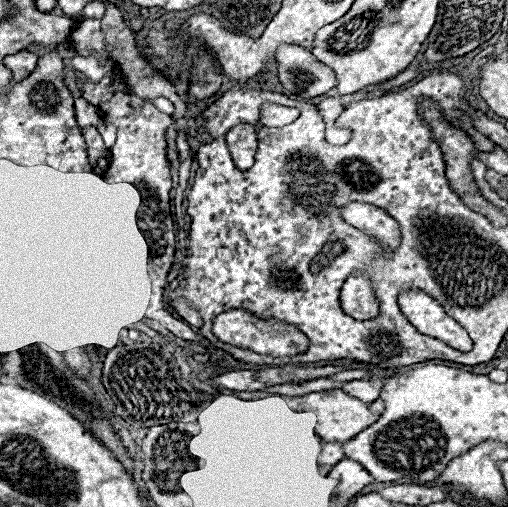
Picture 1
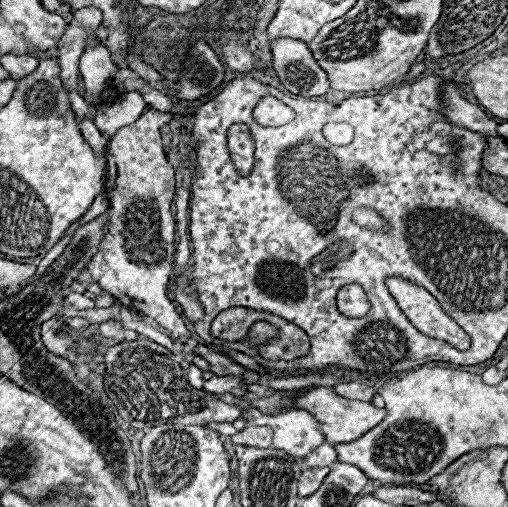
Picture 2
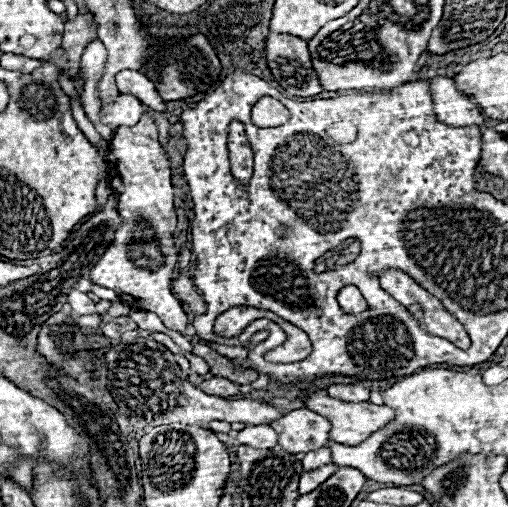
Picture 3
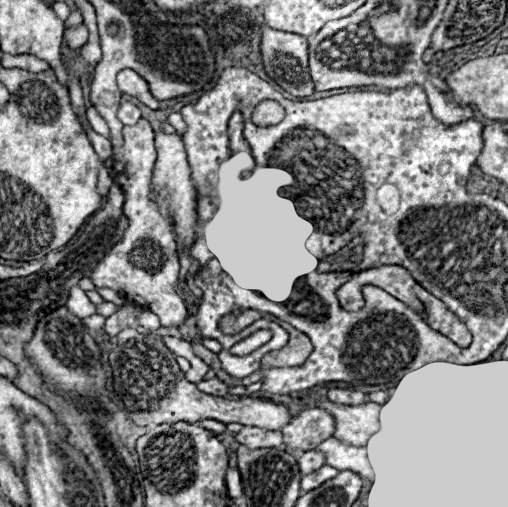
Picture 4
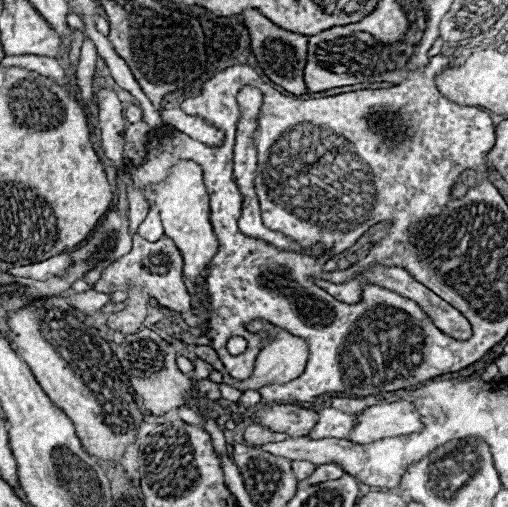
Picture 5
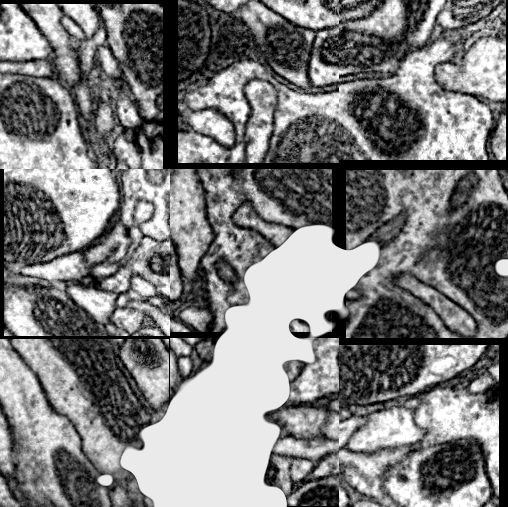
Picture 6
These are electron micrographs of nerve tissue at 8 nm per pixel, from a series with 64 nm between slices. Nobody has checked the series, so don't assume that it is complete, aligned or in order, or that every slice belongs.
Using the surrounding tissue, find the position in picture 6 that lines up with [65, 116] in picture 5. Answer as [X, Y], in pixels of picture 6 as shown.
[58, 119]

